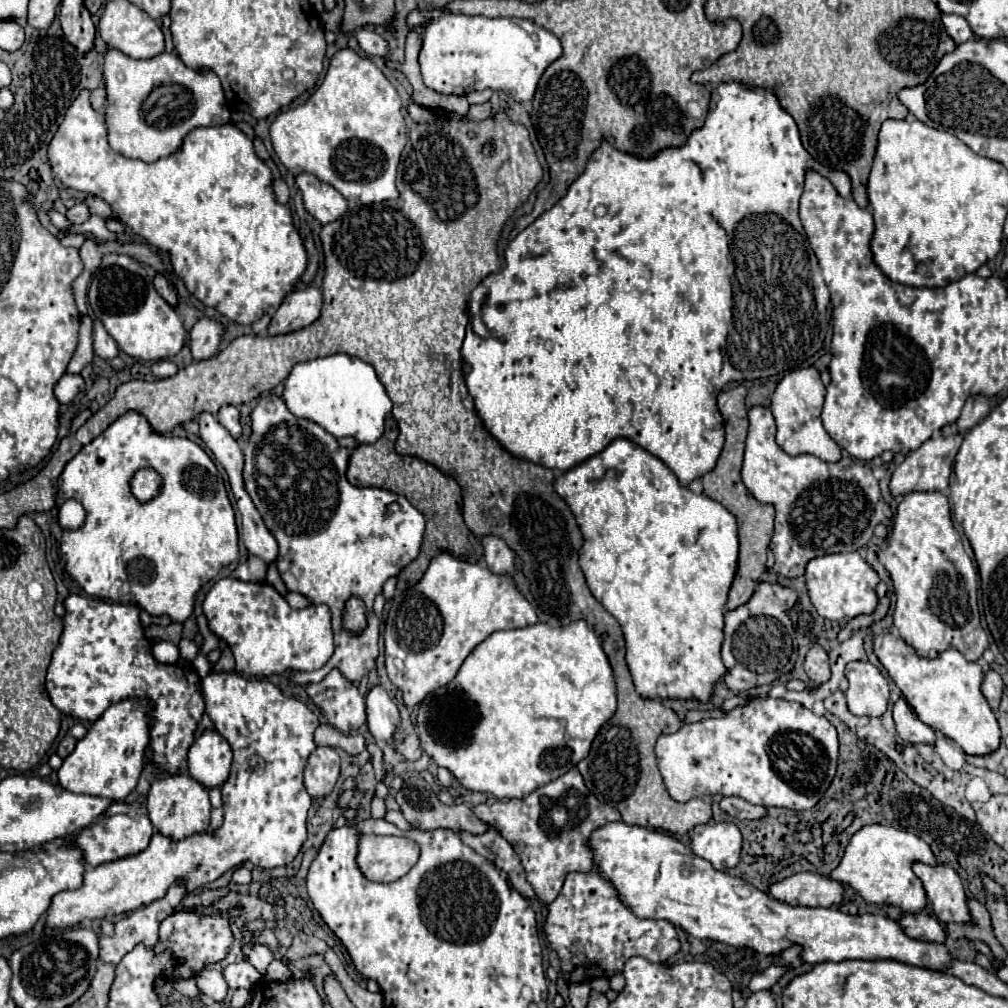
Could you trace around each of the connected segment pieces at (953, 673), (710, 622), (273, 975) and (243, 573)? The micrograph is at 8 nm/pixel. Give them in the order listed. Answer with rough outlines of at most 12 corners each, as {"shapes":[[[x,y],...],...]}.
{"shapes":[[[894,633],[874,651],[922,723],[968,755],[1000,747],[984,673]],[[628,439],[554,489],[646,699],[726,675],[734,515]],[[272,961],[268,965],[266,979],[290,979],[292,971],[282,961]],[[254,555],[232,573],[240,581],[262,583],[266,563]]]}

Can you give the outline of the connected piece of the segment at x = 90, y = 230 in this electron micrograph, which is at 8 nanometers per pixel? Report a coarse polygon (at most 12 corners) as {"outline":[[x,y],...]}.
{"outline":[[92,215],[82,225],[64,229],[70,233],[94,235],[98,239],[118,239],[122,243],[132,241],[128,233],[110,233],[104,219]]}

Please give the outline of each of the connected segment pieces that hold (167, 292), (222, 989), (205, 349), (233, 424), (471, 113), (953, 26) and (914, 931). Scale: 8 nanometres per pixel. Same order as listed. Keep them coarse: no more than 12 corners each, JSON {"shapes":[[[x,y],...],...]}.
{"shapes":[[[163,275],[153,279],[158,293],[178,307],[178,295],[174,285]],[[206,967],[196,983],[204,995],[224,1001],[228,995],[222,971]],[[200,319],[190,331],[190,353],[196,361],[220,349],[224,325]],[[222,407],[218,421],[230,431],[232,437],[240,437],[236,407]],[[490,102],[473,104],[467,116],[482,121],[492,115]],[[942,15],[942,25],[956,45],[974,37],[966,19]],[[908,913],[900,925],[914,939],[944,943],[946,931],[932,915]]]}

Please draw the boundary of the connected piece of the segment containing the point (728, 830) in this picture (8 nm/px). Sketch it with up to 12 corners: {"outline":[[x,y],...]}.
{"outline":[[734,823],[692,829],[692,851],[716,869],[740,861],[742,833]]}

